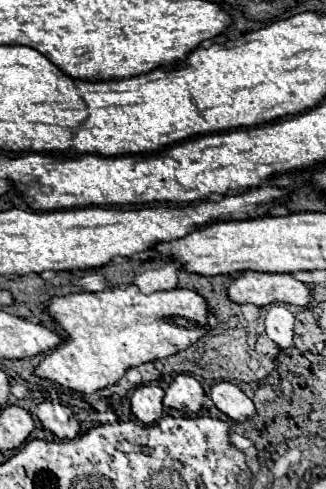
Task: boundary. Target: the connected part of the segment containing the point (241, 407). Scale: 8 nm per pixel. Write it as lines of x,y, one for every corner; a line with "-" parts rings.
218,382
210,390
214,406
236,422
244,422
256,414
252,400
232,382

